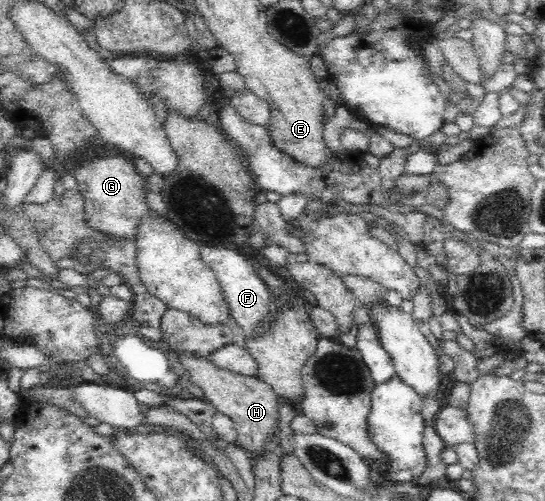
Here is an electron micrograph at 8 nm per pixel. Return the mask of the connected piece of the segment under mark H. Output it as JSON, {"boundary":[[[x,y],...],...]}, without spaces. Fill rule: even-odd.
{"boundary":[[[179,353],[179,361],[189,373],[193,385],[203,390],[204,398],[221,413],[230,417],[235,423],[238,434],[236,445],[245,450],[251,457],[261,455],[265,451],[265,442],[275,439],[279,422],[279,401],[281,399],[268,383],[257,379],[256,376],[246,376],[232,373],[223,368],[217,368],[213,361],[205,356],[195,356],[189,353]]]}

